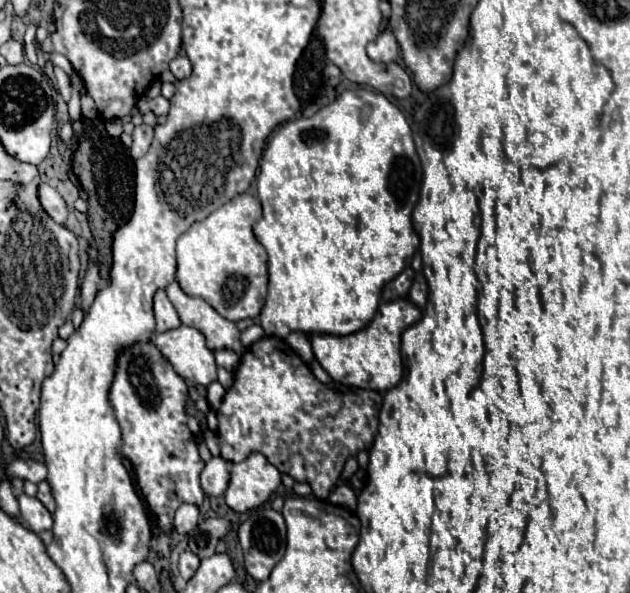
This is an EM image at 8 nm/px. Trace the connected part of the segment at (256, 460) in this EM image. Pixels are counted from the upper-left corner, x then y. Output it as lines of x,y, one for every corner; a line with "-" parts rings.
255,451
245,461
233,465
225,501
233,511
243,513
247,509
263,505
279,487
279,483
281,473
277,467
271,465
263,453

